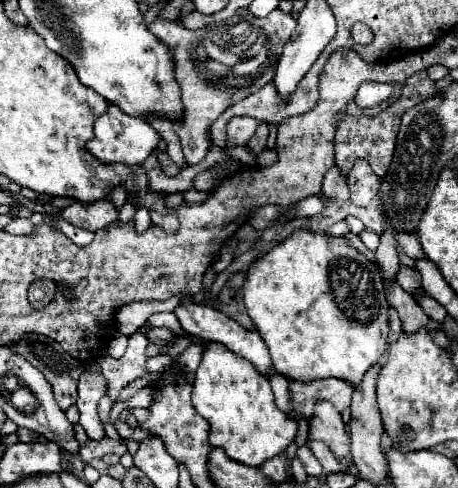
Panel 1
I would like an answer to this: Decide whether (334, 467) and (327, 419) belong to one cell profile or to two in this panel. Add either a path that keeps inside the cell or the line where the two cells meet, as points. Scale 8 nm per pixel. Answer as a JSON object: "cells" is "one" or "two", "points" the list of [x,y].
{"cells":"two","points":[[307,442],[320,441],[324,444],[327,444],[328,448],[331,449],[331,451],[341,460],[341,463],[343,463],[343,465],[346,468]]}

